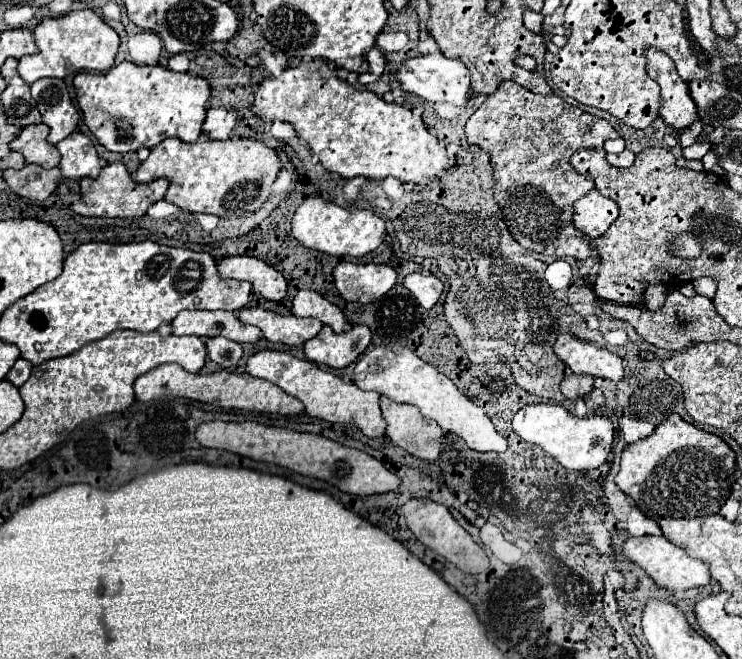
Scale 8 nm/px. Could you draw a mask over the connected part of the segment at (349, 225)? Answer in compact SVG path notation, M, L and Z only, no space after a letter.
M307 198L293 216L293 236L307 248L319 250L331 256L355 256L361 258L373 252L385 234L385 220L365 208L341 208L323 198Z

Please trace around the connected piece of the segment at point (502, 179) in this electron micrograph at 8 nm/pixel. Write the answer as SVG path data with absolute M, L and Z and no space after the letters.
M503 82L501 88L469 116L465 134L469 144L477 144L491 154L491 164L495 166L495 198L503 210L511 236L523 248L543 256L571 256L575 260L587 260L593 256L591 242L585 240L585 234L573 224L573 202L589 192L593 178L575 172L571 156L577 150L601 150L605 140L617 138L619 134L607 120L581 110L581 106L565 102L557 94L537 94L515 82Z

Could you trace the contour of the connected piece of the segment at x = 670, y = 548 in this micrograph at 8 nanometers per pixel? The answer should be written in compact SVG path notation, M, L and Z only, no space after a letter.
M639 536L639 538L629 538L623 546L625 556L635 562L637 566L641 566L659 586L677 592L677 590L689 590L689 588L699 588L699 586L707 586L711 582L711 574L709 574L709 564L699 560L699 558L691 558L683 548L677 548L671 540L667 540L665 536Z

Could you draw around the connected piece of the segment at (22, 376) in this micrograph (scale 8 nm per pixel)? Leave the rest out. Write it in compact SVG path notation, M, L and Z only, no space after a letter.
M19 358L19 360L13 364L13 368L9 370L7 380L9 380L13 386L19 388L19 386L23 386L23 384L27 382L29 374L31 374L31 362L25 360L25 358Z

